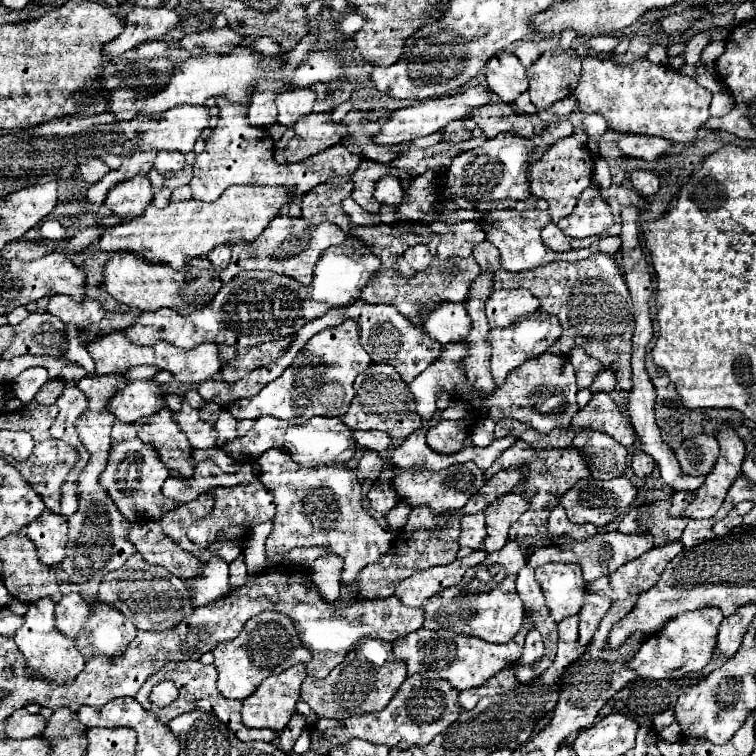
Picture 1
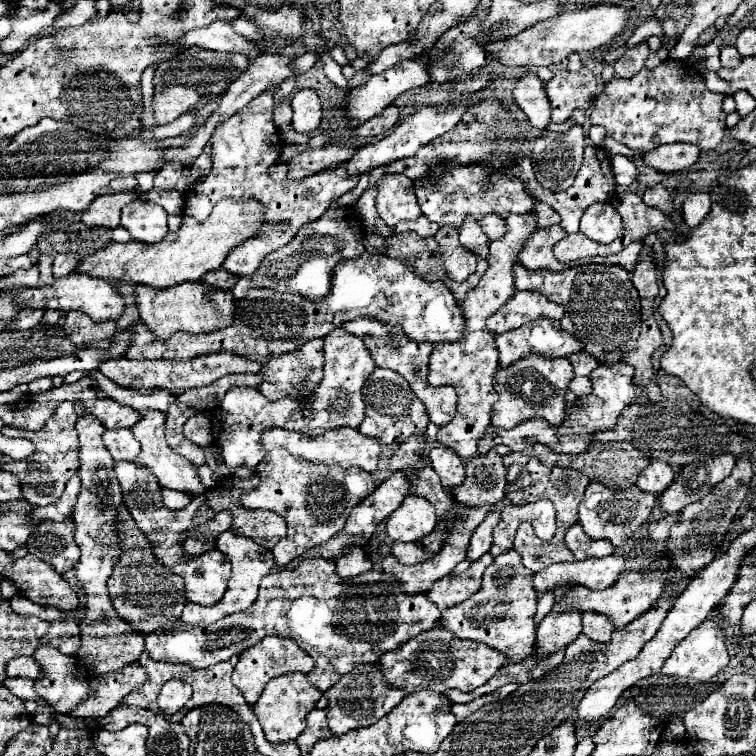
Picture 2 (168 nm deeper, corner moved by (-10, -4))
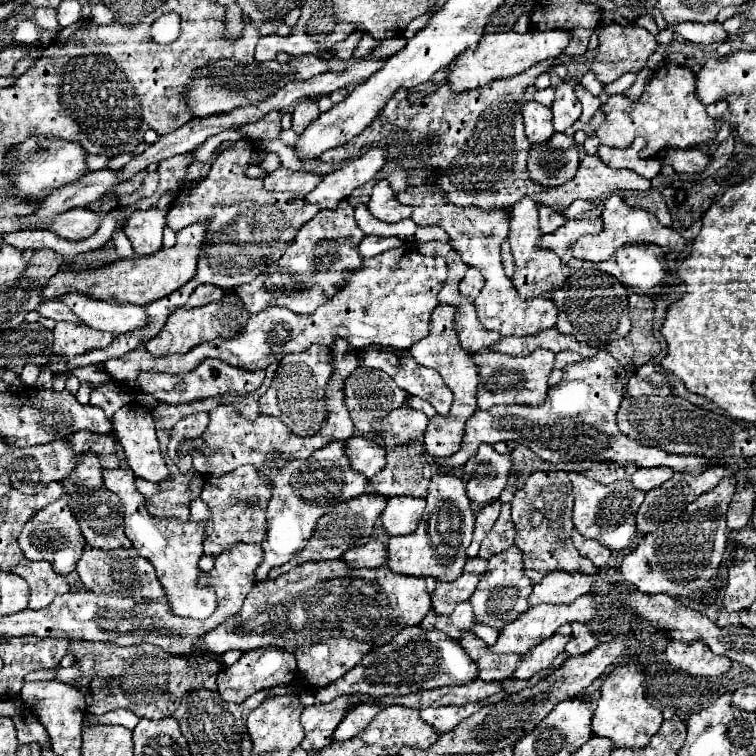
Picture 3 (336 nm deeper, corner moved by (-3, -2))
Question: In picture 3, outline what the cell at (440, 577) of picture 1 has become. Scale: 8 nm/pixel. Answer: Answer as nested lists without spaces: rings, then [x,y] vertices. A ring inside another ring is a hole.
[[[467,558],[465,570],[457,582],[437,582],[437,590],[433,594],[433,610],[437,614],[449,614],[459,602],[465,602],[475,592],[481,576],[487,570],[487,560]]]

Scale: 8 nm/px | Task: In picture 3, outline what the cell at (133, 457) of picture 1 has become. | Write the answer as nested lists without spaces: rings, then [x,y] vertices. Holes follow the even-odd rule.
[[[125,468],[103,470],[105,488],[115,492],[123,504],[125,516],[125,534],[139,550],[139,556],[149,560],[157,572],[157,578],[165,592],[169,594],[169,608],[177,616],[189,618],[209,618],[215,610],[215,594],[207,586],[197,586],[197,578],[201,574],[197,562],[203,556],[203,532],[205,522],[177,522],[177,520],[159,520],[147,514],[145,510],[145,496],[141,496],[135,488],[135,474]]]

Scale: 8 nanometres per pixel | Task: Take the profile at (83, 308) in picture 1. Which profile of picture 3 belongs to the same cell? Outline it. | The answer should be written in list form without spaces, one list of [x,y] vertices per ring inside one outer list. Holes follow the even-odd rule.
[[[57,322],[53,334],[55,334],[53,354],[63,358],[85,354],[97,348],[107,348],[115,338],[109,332],[101,332],[101,330],[97,332],[89,326],[77,326],[71,322]]]

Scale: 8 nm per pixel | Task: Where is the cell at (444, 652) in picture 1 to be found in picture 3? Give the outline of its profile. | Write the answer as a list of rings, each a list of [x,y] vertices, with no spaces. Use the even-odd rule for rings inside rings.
[[[419,626],[401,630],[393,642],[373,648],[365,658],[345,674],[345,678],[339,678],[337,682],[331,682],[325,688],[313,690],[317,702],[327,704],[335,700],[341,694],[369,694],[369,696],[405,696],[421,690],[433,690],[439,686],[451,686],[451,684],[469,684],[477,678],[477,666],[473,666],[471,658],[463,650],[463,646],[453,640],[445,638],[439,630],[421,630]]]

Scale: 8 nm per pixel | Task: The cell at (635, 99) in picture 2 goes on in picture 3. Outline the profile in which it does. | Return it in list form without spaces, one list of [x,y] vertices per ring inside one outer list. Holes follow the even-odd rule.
[[[663,64],[649,80],[639,102],[615,94],[603,104],[603,110],[607,118],[597,130],[601,144],[629,148],[637,136],[643,136],[647,146],[641,150],[641,158],[661,158],[669,148],[691,148],[715,138],[715,120],[705,112],[705,106],[697,98],[695,74],[687,66]]]

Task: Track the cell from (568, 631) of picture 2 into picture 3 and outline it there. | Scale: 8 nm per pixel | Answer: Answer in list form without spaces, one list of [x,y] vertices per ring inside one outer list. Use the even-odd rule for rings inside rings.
[[[565,624],[557,630],[557,634],[553,634],[553,638],[543,640],[541,646],[535,646],[533,650],[529,650],[529,654],[521,658],[521,662],[517,664],[517,670],[513,672],[513,678],[529,680],[537,672],[549,668],[555,656],[565,650],[565,644],[569,642],[569,638],[571,638],[571,626]]]

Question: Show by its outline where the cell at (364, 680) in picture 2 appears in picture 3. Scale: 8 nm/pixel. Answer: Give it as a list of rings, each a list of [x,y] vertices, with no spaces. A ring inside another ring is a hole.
[[[361,704],[361,706],[355,706],[355,710],[351,710],[345,720],[341,722],[341,726],[337,726],[337,730],[333,732],[333,738],[337,742],[345,742],[345,740],[351,740],[355,738],[357,734],[361,734],[369,722],[373,720],[375,714],[381,712],[381,706],[375,706],[375,704]]]

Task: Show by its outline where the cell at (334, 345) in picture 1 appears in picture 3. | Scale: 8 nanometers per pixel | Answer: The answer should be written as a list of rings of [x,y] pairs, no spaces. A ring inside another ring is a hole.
[[[337,342],[337,346],[333,346],[331,354],[335,358],[335,374],[329,380],[329,390],[327,390],[329,418],[327,418],[323,430],[319,430],[319,434],[315,434],[313,438],[297,438],[279,418],[273,418],[273,416],[261,414],[255,422],[249,422],[249,420],[241,418],[233,406],[223,404],[223,406],[215,406],[215,410],[209,414],[211,422],[199,438],[181,442],[179,454],[181,456],[191,454],[195,472],[201,476],[223,476],[223,474],[229,474],[243,464],[261,466],[271,458],[275,458],[273,466],[283,466],[287,460],[309,458],[315,450],[327,446],[329,442],[351,438],[355,434],[355,426],[349,418],[349,410],[345,410],[343,382],[345,382],[347,374],[351,374],[353,368],[357,368],[357,352],[349,350],[349,346],[345,346],[345,342]]]

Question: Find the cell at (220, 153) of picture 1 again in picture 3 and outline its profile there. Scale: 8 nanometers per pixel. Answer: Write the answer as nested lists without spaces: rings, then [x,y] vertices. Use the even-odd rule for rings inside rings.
[[[245,138],[239,140],[235,146],[231,146],[229,150],[223,150],[217,156],[205,180],[201,180],[197,186],[187,186],[185,190],[181,190],[181,196],[177,194],[173,200],[173,208],[167,214],[167,226],[173,232],[179,232],[181,228],[195,224],[195,222],[209,224],[199,258],[197,258],[197,274],[179,290],[169,294],[169,298],[161,298],[161,302],[151,302],[149,306],[145,306],[145,312],[149,314],[149,326],[145,326],[145,330],[133,330],[129,334],[121,334],[111,342],[109,348],[95,350],[93,354],[81,354],[81,358],[73,358],[69,366],[61,366],[61,362],[51,356],[49,368],[53,372],[73,370],[77,366],[95,366],[109,358],[127,354],[129,350],[135,350],[137,346],[155,338],[163,330],[169,314],[185,306],[191,292],[197,286],[213,284],[213,286],[219,286],[221,290],[233,290],[241,284],[253,282],[259,274],[265,272],[269,262],[275,262],[281,258],[285,248],[295,240],[297,230],[305,222],[309,222],[319,210],[317,206],[305,204],[303,198],[293,198],[293,194],[285,194],[285,192],[269,194],[263,188],[261,180],[245,176],[245,170],[249,168],[249,156],[253,154],[253,150],[255,148],[249,140]]]

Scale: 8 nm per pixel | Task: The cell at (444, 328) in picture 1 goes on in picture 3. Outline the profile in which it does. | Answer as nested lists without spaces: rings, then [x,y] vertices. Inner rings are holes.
[[[401,246],[391,252],[383,252],[379,256],[363,260],[361,270],[347,274],[345,288],[311,316],[299,316],[291,310],[269,306],[269,310],[253,314],[247,322],[245,332],[235,338],[217,338],[217,342],[205,342],[205,346],[197,346],[189,350],[189,354],[171,354],[169,358],[153,358],[143,346],[139,346],[129,354],[105,362],[105,370],[111,372],[113,380],[125,382],[129,384],[129,388],[139,390],[135,386],[137,372],[187,374],[195,370],[205,358],[219,358],[243,370],[259,370],[281,360],[285,354],[303,352],[311,344],[333,346],[337,338],[347,340],[355,350],[373,344],[405,350],[417,340],[425,338],[425,334],[429,332],[429,318],[439,304],[437,294],[441,292],[445,274],[445,258],[427,258],[417,254],[409,246]]]

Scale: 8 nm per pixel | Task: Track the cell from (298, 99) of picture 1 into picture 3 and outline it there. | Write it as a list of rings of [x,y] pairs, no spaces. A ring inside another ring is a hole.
[[[305,100],[293,110],[293,132],[301,134],[315,118],[319,116],[319,106],[317,100]]]

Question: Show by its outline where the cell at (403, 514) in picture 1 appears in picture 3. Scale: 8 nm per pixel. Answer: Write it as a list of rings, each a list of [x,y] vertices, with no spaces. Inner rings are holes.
[[[413,496],[387,498],[387,506],[381,516],[385,532],[389,536],[411,534],[417,528],[417,522],[421,520],[423,510],[425,510],[423,498],[413,498]]]

